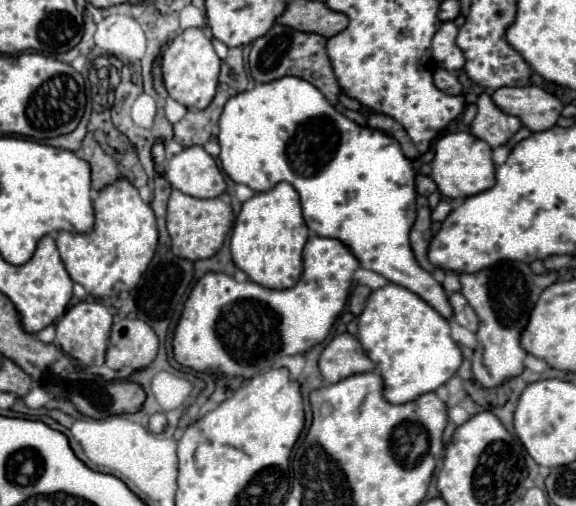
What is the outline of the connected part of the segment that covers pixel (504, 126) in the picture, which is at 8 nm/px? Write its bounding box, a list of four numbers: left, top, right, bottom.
[470,93,522,147]

